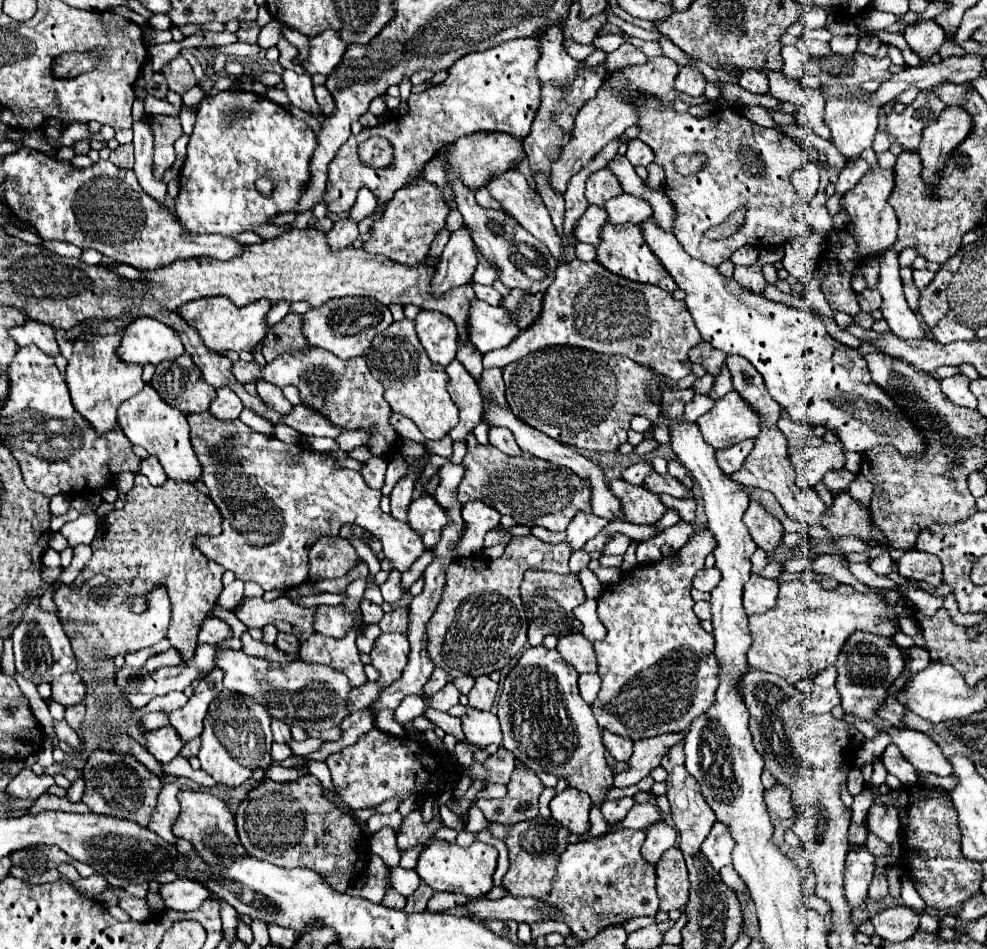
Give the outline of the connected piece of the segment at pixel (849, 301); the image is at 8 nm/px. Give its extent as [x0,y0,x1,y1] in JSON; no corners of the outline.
[818,166,898,316]

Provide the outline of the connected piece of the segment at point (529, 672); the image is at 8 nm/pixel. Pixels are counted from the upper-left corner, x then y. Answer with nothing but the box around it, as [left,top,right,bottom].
[498,646,612,806]

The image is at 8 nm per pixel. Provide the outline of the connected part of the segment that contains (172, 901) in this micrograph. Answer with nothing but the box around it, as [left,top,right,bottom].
[158,878,210,912]

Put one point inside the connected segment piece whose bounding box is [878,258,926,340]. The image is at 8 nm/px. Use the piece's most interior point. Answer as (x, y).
(903, 322)

